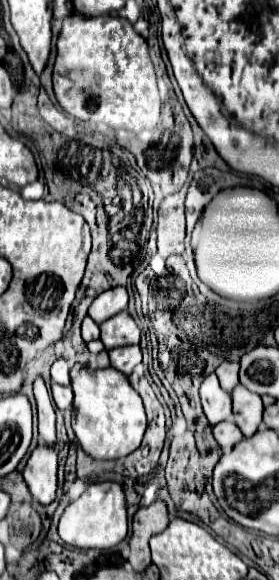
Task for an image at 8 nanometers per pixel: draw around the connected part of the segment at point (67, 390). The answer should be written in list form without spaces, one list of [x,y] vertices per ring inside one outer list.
[[[52,382],[52,384],[50,384],[50,392],[52,392],[52,398],[54,398],[54,402],[56,402],[56,406],[58,406],[60,410],[72,406],[74,394],[72,394],[72,388],[70,388],[70,386],[60,386],[60,384]]]

